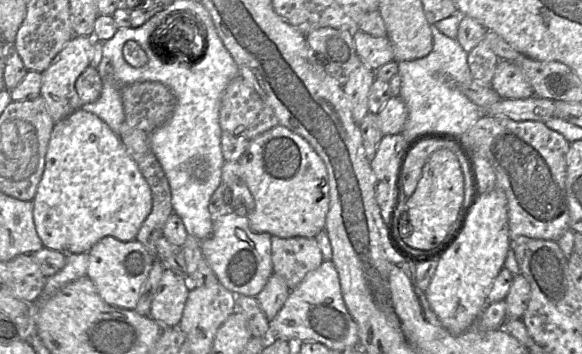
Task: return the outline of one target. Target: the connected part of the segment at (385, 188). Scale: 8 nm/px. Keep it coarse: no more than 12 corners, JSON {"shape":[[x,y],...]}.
{"shape":[[383,136],[370,162],[376,202],[386,227],[406,138]]}

